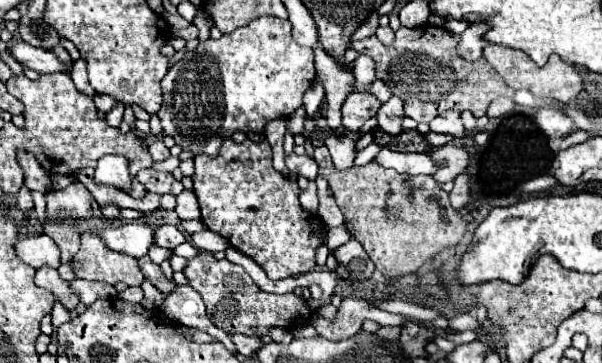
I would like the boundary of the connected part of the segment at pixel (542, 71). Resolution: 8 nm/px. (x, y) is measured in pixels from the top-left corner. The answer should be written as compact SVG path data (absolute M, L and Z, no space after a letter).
M486 44L482 56L498 70L498 74L502 78L506 78L506 84L516 88L516 90L526 88L526 90L534 92L536 96L550 96L550 98L556 98L558 102L570 102L582 90L582 78L576 72L576 68L566 64L556 54L552 54L544 66L538 66L524 52L518 52L514 48L506 48L506 46L500 46L500 44L498 46L496 44Z

